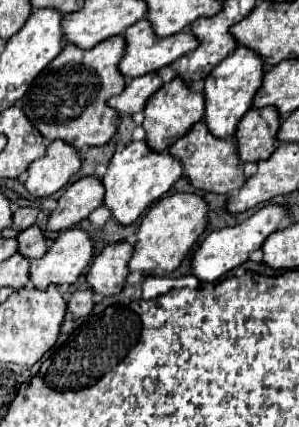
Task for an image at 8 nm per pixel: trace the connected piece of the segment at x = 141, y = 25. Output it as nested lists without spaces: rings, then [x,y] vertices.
[[[141,19],[135,25],[131,25],[125,31],[125,41],[127,41],[127,49],[125,49],[125,57],[119,63],[119,71],[129,79],[141,77],[145,73],[159,71],[161,67],[171,65],[181,55],[185,55],[187,51],[193,51],[197,47],[197,39],[195,39],[195,35],[191,31],[187,31],[187,33],[183,31],[183,33],[177,33],[177,35],[169,35],[165,39],[157,39],[157,35],[153,35],[153,27],[151,27],[151,23],[147,19]]]

